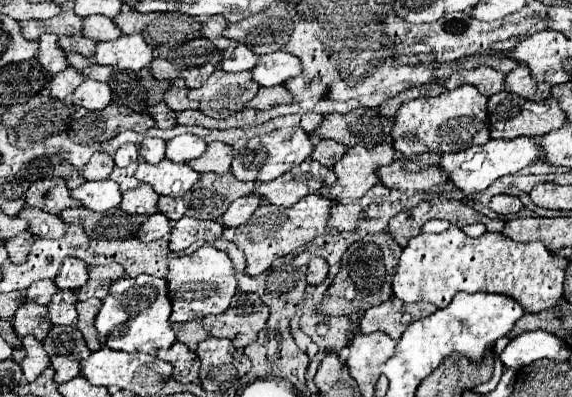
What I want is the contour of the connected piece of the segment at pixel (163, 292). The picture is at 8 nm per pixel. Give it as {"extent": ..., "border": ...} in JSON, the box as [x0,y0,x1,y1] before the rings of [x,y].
{"extent":[95,275,177,353],"border":[[[153,275],[123,277],[111,285],[103,307],[95,317],[95,327],[99,331],[99,341],[111,349],[121,351],[139,351],[139,353],[157,353],[159,349],[169,349],[177,335],[169,321],[171,303],[167,281]]]}

